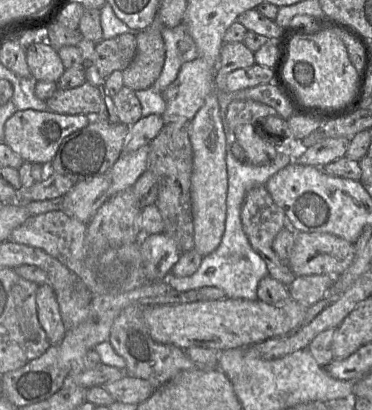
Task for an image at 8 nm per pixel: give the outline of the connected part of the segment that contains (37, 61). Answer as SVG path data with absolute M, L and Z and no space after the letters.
M34 42L25 51L29 70L36 81L58 82L65 68L48 42Z

